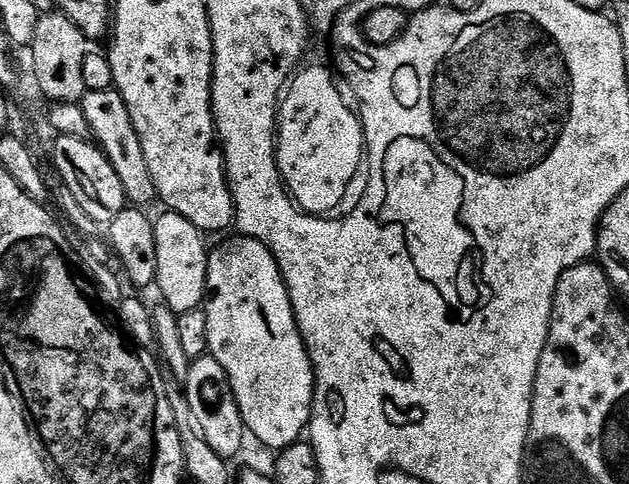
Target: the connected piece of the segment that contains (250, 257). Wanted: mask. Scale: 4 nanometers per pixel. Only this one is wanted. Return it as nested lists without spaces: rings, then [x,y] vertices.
[[[234,235],[231,241],[209,250],[207,298],[204,302],[208,319],[208,353],[228,371],[236,403],[246,428],[262,442],[277,451],[303,440],[309,430],[310,417],[314,413],[314,365],[302,338],[302,332],[294,318],[290,302],[290,290],[278,266],[278,260],[260,243],[251,237]]]

